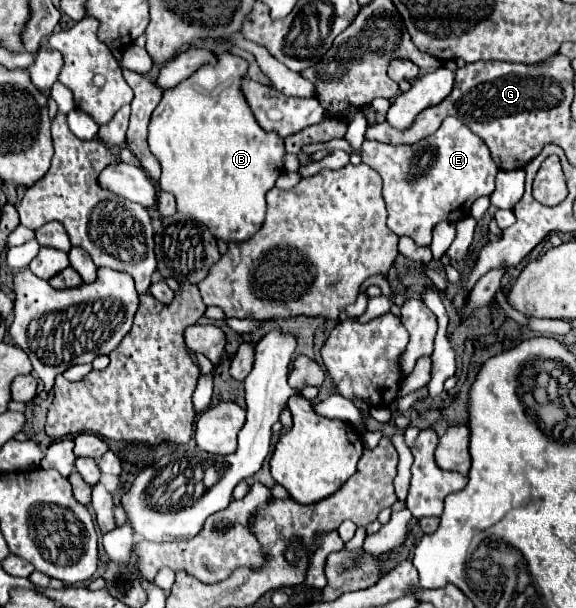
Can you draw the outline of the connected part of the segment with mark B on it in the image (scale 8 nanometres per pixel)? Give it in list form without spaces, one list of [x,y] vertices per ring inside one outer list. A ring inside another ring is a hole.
[[[227,52],[217,54],[217,64],[205,64],[205,66],[201,66],[195,74],[191,74],[179,86],[175,86],[173,90],[163,92],[163,100],[155,108],[155,112],[151,116],[151,122],[149,122],[149,148],[157,156],[157,160],[161,162],[161,168],[163,168],[163,174],[161,174],[161,180],[159,180],[161,190],[171,192],[177,198],[177,212],[187,214],[187,216],[193,216],[195,220],[203,222],[211,230],[211,234],[215,238],[221,238],[225,242],[229,242],[229,240],[243,242],[243,240],[251,238],[259,230],[259,226],[263,224],[263,218],[265,218],[265,194],[275,186],[275,180],[283,172],[283,156],[285,156],[283,140],[279,140],[279,136],[275,132],[265,132],[261,126],[257,126],[257,122],[255,122],[255,118],[253,118],[251,108],[247,106],[247,102],[239,102],[239,78],[243,78],[245,72],[247,72],[247,62],[243,58],[231,56]]]

